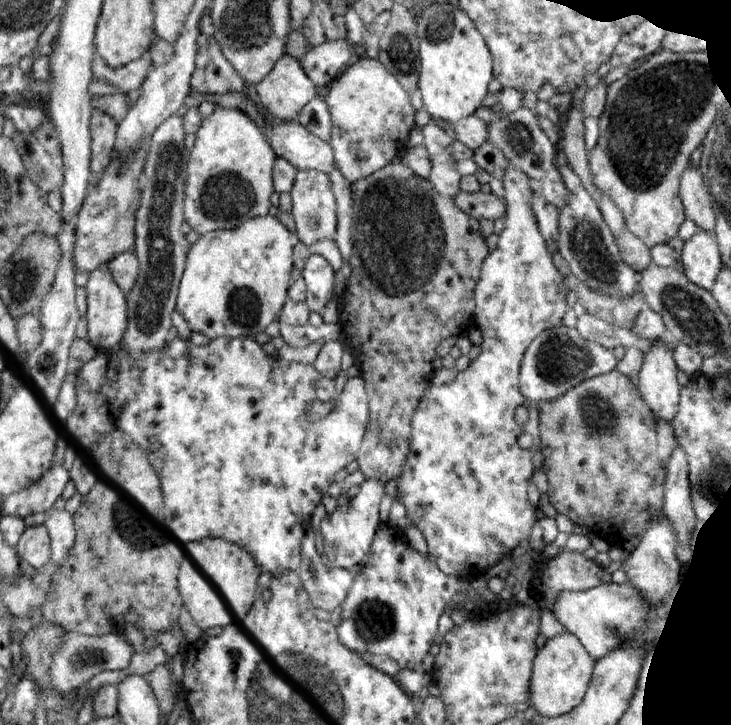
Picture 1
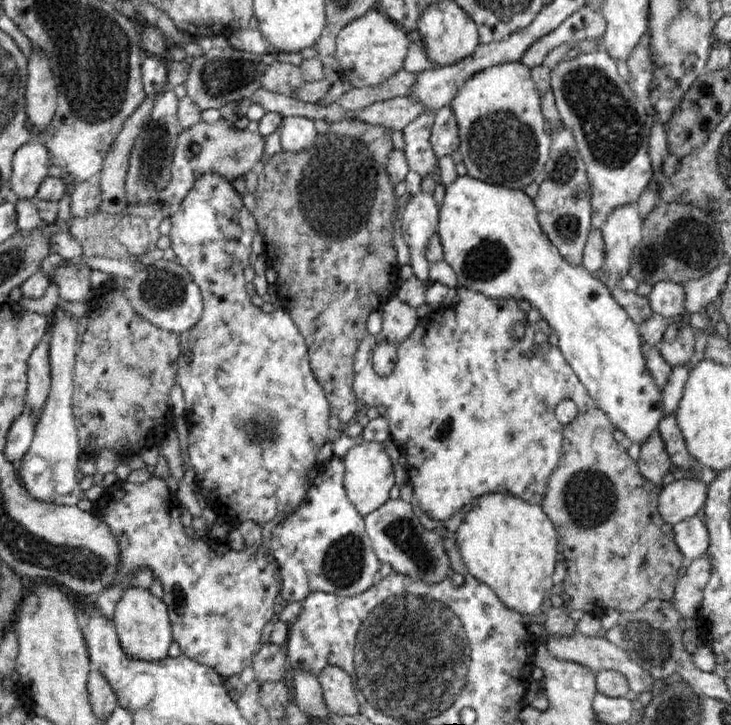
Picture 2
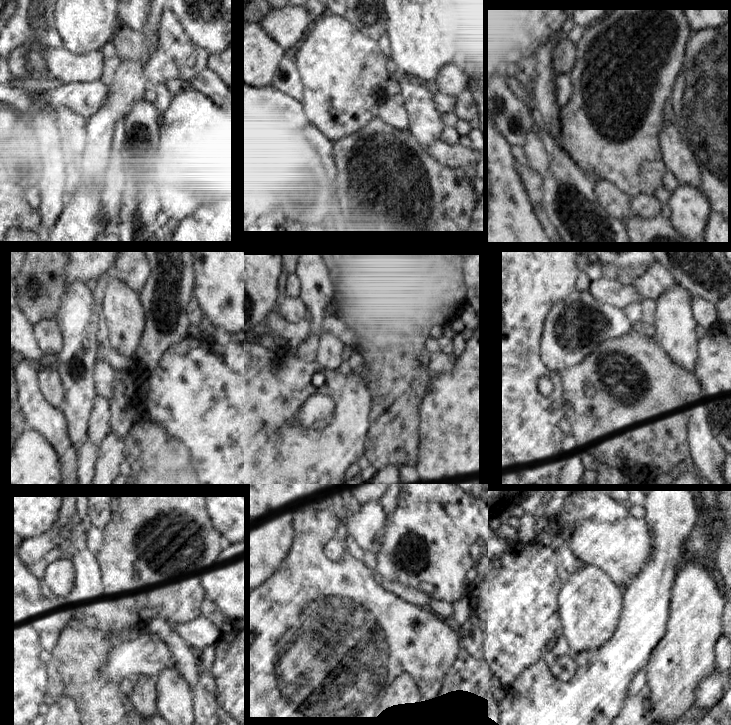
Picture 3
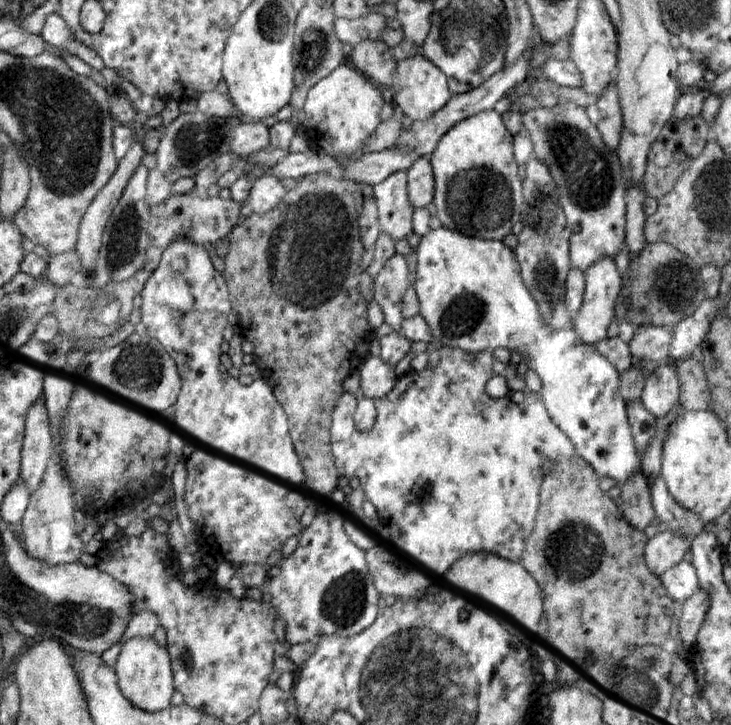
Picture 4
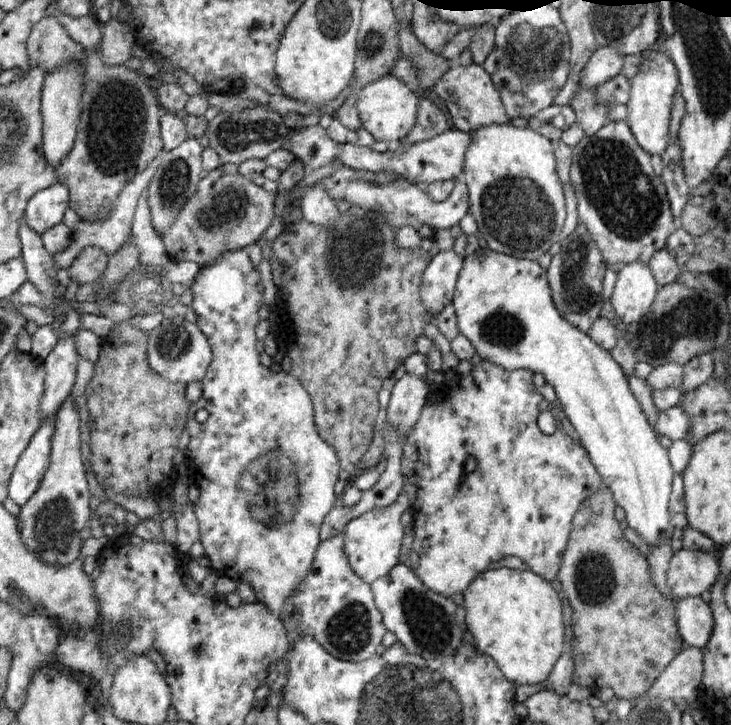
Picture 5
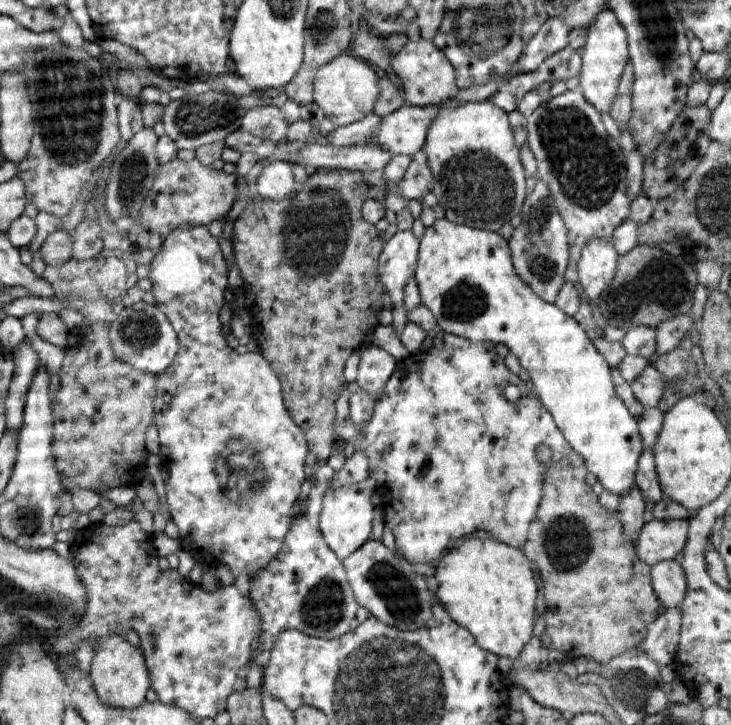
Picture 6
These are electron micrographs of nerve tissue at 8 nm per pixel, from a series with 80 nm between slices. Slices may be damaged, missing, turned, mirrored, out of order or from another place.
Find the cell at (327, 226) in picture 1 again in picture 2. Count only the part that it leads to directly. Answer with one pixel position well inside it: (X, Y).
(419, 156)

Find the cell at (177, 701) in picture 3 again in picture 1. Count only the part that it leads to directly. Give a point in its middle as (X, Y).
(135, 706)

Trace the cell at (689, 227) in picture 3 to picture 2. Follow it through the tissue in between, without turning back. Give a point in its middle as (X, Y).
(31, 162)

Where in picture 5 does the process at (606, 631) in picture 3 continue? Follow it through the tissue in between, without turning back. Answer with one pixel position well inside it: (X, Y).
(139, 695)

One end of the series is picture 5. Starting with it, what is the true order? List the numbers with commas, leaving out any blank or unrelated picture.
5, 6, 2, 4, 1, 3

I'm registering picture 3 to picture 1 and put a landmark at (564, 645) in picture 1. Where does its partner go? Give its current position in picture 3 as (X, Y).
(587, 580)

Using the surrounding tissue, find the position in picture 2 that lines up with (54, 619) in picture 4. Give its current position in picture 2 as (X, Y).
(52, 560)

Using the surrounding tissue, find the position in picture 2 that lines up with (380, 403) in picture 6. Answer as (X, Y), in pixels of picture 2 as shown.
(406, 361)

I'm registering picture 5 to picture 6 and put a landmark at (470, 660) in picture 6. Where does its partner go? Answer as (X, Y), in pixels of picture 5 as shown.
(489, 688)

